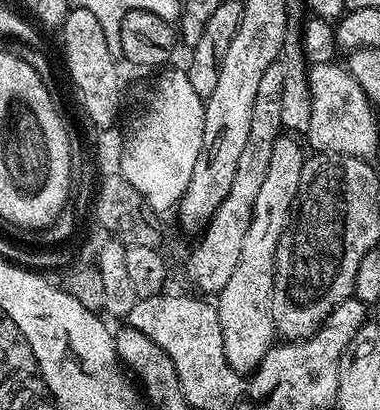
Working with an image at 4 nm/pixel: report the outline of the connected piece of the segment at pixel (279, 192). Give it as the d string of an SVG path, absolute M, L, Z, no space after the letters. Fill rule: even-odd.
M279 136L276 144L272 144L272 160L268 160L268 172L264 172L264 184L260 184L248 232L244 232L240 260L228 284L224 284L224 288L216 295L220 332L224 336L224 356L226 363L238 376L257 370L264 355L276 342L270 311L276 252L283 234L287 233L292 211L298 201L298 189L302 186L302 166L306 163L307 155L302 154L301 145L303 143L294 136Z

